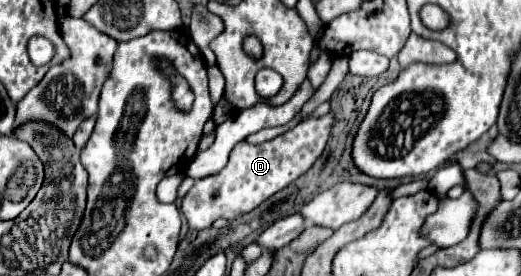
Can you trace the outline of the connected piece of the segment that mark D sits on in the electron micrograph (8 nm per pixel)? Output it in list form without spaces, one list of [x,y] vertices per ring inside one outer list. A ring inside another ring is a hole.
[[[328,113],[320,119],[308,119],[294,129],[278,135],[276,139],[260,145],[248,145],[246,141],[240,141],[230,151],[228,165],[220,173],[196,181],[188,195],[182,199],[182,213],[188,221],[188,227],[200,231],[210,227],[218,217],[240,217],[244,213],[250,213],[276,191],[284,189],[288,183],[292,183],[312,167],[328,141],[330,125],[332,115]]]

